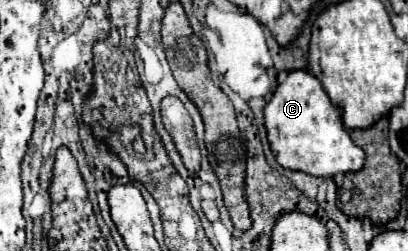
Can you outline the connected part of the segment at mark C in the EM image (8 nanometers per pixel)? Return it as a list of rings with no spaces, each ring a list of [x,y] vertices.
[[[292,71],[288,73],[288,79],[276,87],[270,103],[264,109],[264,125],[268,131],[270,149],[284,169],[302,171],[312,177],[334,177],[338,173],[360,171],[364,165],[364,151],[352,143],[348,131],[342,125],[340,111],[330,103],[320,81],[308,71]]]

